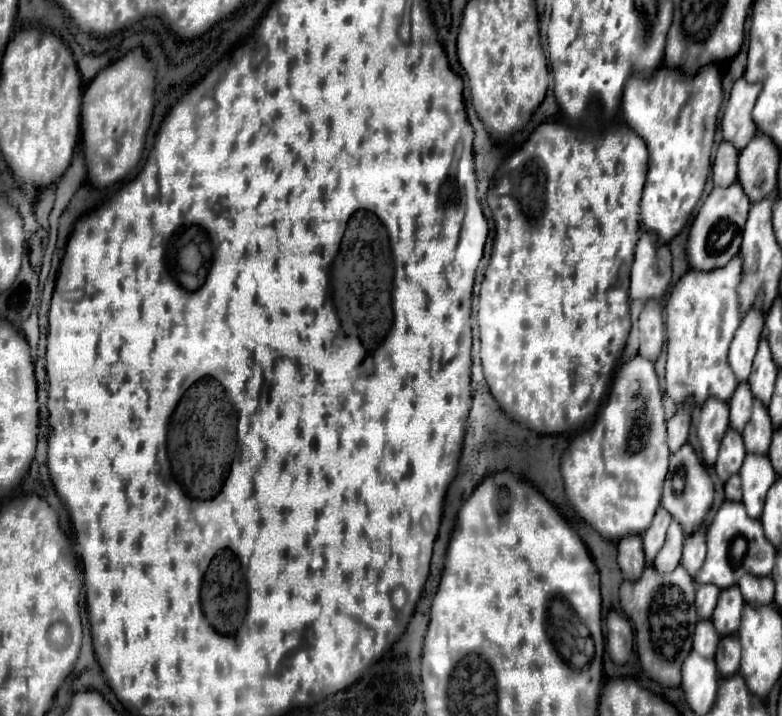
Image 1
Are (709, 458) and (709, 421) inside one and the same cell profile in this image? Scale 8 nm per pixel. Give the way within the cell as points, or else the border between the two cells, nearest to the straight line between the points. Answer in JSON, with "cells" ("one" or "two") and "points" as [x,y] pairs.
{"cells":"one","points":[[708,440]]}

